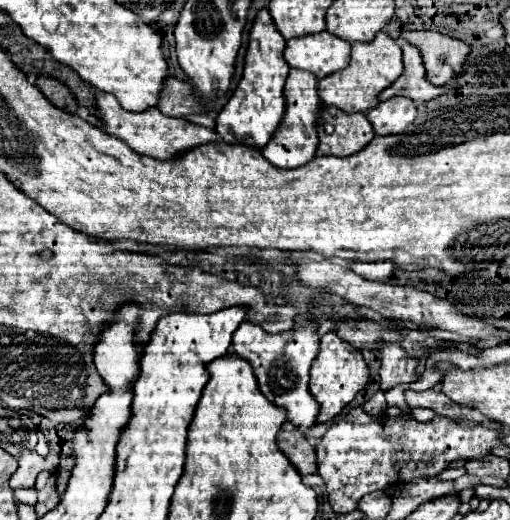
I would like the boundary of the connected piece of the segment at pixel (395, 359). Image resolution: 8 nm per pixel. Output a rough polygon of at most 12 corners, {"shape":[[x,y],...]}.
{"shape":[[380,345],[380,389],[418,381],[416,359]]}

